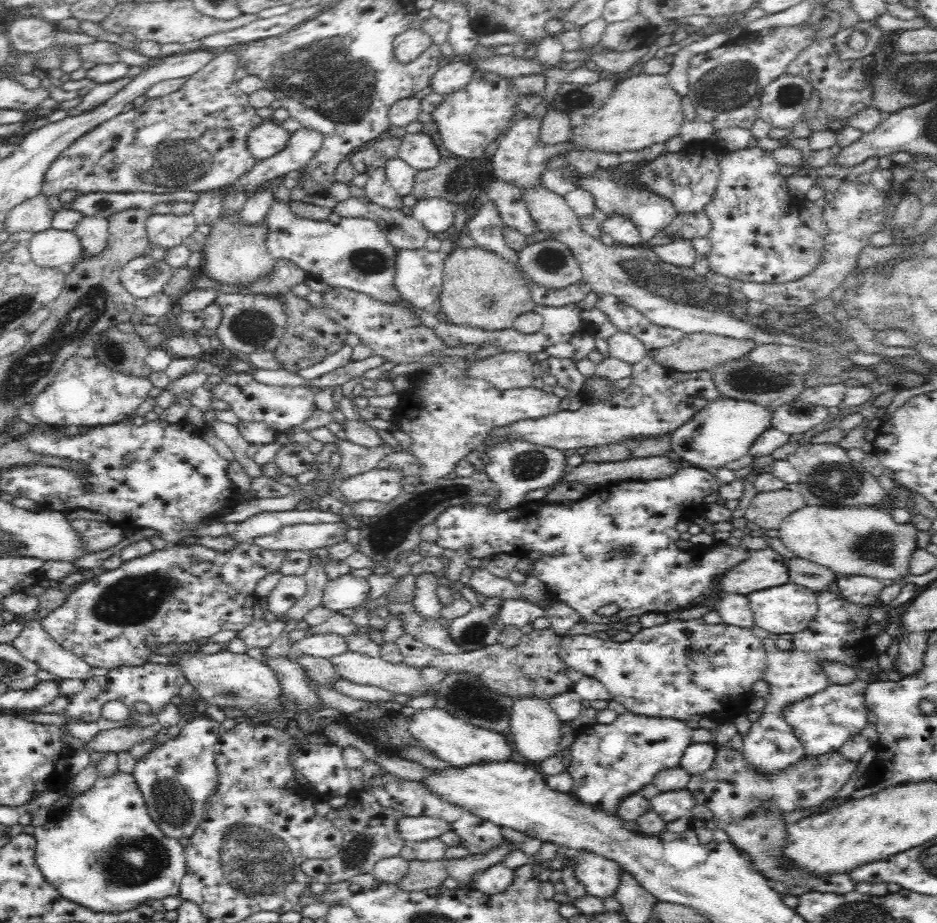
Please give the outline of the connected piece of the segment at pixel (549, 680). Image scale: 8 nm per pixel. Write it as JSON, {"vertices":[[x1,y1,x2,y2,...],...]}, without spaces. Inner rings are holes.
{"vertices":[[552,629,537,630,525,634,518,646,508,648,500,643,492,646,480,647,475,651,464,651,462,654,446,654,438,649,421,643,411,634,405,633,395,640,396,646,404,657,404,664,413,667,436,666,445,674,452,672,472,672,490,690,498,694,505,694,512,698,518,696,535,696,550,700,554,694,572,690,572,681,566,676,567,668,564,661,556,655,562,637]]}

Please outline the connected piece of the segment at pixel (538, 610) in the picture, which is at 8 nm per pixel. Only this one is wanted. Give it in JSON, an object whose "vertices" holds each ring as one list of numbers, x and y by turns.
{"vertices":[[524,599,501,601,494,617,496,626,521,629,543,616,543,606,532,604]]}

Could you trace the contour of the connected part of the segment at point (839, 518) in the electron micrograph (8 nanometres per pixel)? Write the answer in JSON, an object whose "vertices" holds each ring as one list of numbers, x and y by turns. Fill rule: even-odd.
{"vertices":[[904,486,886,490,886,502,882,506,852,504,852,506,804,506,789,514,779,527,779,540,796,556,822,565,838,576,863,576,879,581,897,580,906,576,912,553,916,548,919,533,911,518,905,524,898,524,890,512,904,508,912,514,918,513,917,504,911,498,911,491]]}

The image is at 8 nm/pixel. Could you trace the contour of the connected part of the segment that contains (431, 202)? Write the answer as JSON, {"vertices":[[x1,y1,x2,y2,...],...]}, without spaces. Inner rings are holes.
{"vertices":[[430,197,418,200,411,208,412,214,422,226,430,232,446,231,453,227,454,214,459,205,448,202,446,198]]}

